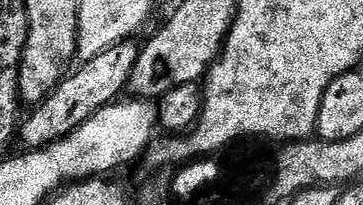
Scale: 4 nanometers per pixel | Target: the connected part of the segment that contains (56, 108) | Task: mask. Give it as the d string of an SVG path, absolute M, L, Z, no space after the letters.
M134 41L118 43L104 53L85 60L79 71L71 70L54 88L52 94L45 101L37 104L31 110L34 112L23 121L23 148L37 149L60 141L72 134L81 123L88 121L92 117L92 113L115 102L121 96L118 94L129 88L130 74L138 60L139 50L139 44L134 44Z

